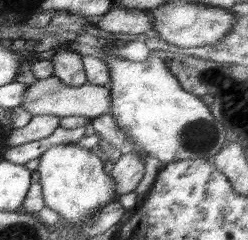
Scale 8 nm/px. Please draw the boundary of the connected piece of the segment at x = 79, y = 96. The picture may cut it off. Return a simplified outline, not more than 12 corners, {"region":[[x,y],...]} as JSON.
{"region":[[57,77],[28,86],[21,107],[34,115],[99,117],[111,89],[64,85]]}

